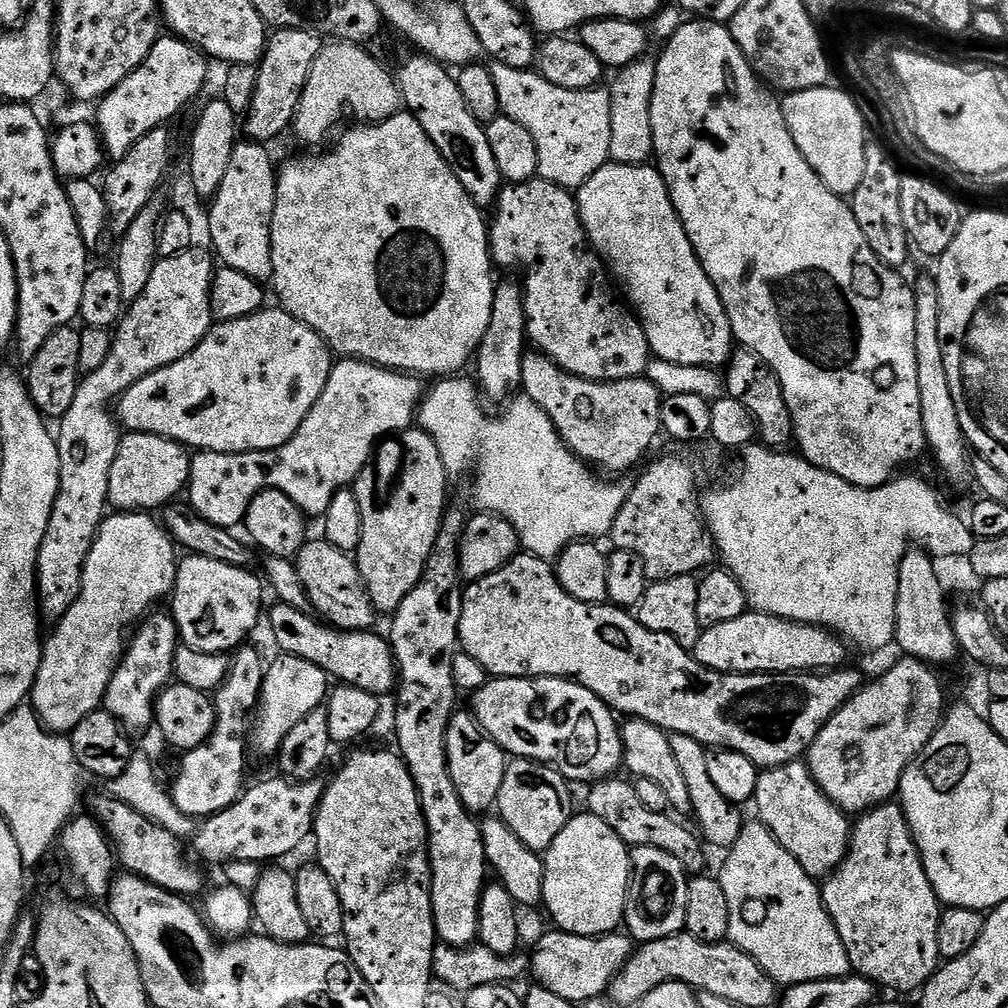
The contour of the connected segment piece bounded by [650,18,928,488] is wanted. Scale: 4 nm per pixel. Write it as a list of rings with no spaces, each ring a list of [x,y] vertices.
[[[699,18],[689,19],[687,22],[681,23],[680,29],[673,36],[667,37],[665,44],[668,45],[661,50],[660,56],[657,55],[655,57],[656,77],[654,78],[654,94],[650,102],[650,126],[654,130],[654,146],[652,147],[654,164],[655,167],[660,169],[662,178],[666,182],[668,193],[674,202],[674,210],[686,230],[686,238],[690,238],[690,242],[694,246],[694,254],[698,254],[698,262],[702,262],[702,270],[706,270],[710,282],[714,282],[714,290],[718,290],[718,298],[722,298],[722,306],[726,310],[726,318],[732,327],[735,343],[739,347],[748,348],[754,354],[758,354],[758,358],[762,358],[768,363],[770,370],[774,370],[774,374],[784,391],[786,406],[792,415],[792,435],[795,447],[800,447],[797,448],[799,455],[822,470],[830,470],[830,474],[838,474],[838,478],[846,478],[846,482],[850,482],[854,486],[880,488],[903,469],[900,468],[903,464],[912,464],[920,455],[925,455],[928,446],[926,434],[922,430],[922,406],[918,398],[918,354],[914,354],[914,310],[916,309],[914,298],[916,293],[913,285],[911,283],[907,284],[900,277],[901,273],[897,269],[883,264],[878,258],[878,254],[874,254],[874,250],[870,250],[870,242],[866,242],[866,234],[862,234],[862,226],[858,226],[858,218],[854,218],[849,201],[845,197],[836,196],[832,193],[822,182],[822,178],[818,178],[818,174],[812,169],[810,162],[806,162],[806,158],[802,158],[802,150],[798,150],[798,146],[786,126],[786,118],[784,117],[781,101],[779,99],[775,100],[771,96],[773,93],[765,87],[760,77],[756,75],[755,70],[749,66],[748,60],[739,48],[738,43],[735,42],[729,29],[723,23]]]

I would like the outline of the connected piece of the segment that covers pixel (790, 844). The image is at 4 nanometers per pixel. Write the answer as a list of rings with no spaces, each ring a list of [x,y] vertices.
[[[803,759],[795,760],[789,764],[783,764],[777,768],[765,768],[758,778],[754,805],[759,823],[765,824],[774,834],[774,838],[794,857],[794,862],[806,870],[806,874],[817,882],[828,879],[836,872],[848,854],[848,841],[852,839],[853,821],[840,809],[814,782],[812,771],[808,769]]]

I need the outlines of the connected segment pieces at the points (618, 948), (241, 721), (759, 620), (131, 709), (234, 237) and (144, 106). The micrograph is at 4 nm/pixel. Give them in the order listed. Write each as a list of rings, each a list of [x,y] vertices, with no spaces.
[[[559,930],[551,931],[530,952],[530,972],[536,975],[535,983],[539,987],[550,990],[550,994],[558,994],[558,998],[568,1000],[574,1006],[584,1006],[589,1000],[601,999],[611,989],[613,978],[634,951],[634,941],[627,934],[579,936]]]
[[[248,647],[235,649],[230,660],[228,676],[214,693],[216,725],[208,740],[202,742],[202,746],[179,757],[180,769],[176,772],[176,781],[170,784],[170,791],[174,806],[178,806],[178,810],[182,810],[182,814],[187,816],[207,818],[226,810],[246,787],[244,775],[248,772],[250,733],[256,705],[260,703],[266,667],[266,660]]]
[[[749,610],[742,614],[742,618],[703,629],[694,655],[698,663],[715,672],[749,676],[767,672],[839,670],[849,663],[848,651],[849,645],[827,628]]]
[[[167,611],[158,612],[140,621],[110,678],[110,686],[104,692],[103,711],[109,712],[129,734],[153,727],[156,699],[174,680],[174,654],[178,647],[176,622]]]
[[[255,142],[237,143],[234,154],[230,154],[230,166],[226,169],[226,178],[222,178],[222,186],[218,186],[215,196],[210,201],[212,209],[208,212],[208,236],[212,239],[210,245],[211,251],[214,253],[215,259],[221,265],[230,270],[239,270],[241,274],[246,274],[246,278],[254,278],[261,282],[271,281],[272,271],[274,270],[274,262],[272,261],[272,219],[274,218],[274,206],[276,205],[276,178],[278,175],[277,165],[272,165],[272,156],[268,153],[269,149],[263,144]]]
[[[173,34],[161,35],[150,54],[146,54],[146,62],[134,74],[126,74],[110,94],[98,101],[100,109],[94,123],[100,130],[105,153],[113,161],[121,160],[138,138],[146,138],[150,130],[165,127],[167,120],[174,119],[203,90],[208,80],[208,65],[204,52],[195,45]]]

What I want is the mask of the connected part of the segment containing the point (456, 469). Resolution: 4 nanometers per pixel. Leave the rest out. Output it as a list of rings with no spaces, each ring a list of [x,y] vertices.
[[[460,378],[437,379],[433,383],[436,385],[427,389],[418,409],[418,424],[426,434],[430,434],[430,438],[434,438],[434,446],[438,446],[438,454],[442,454],[442,466],[446,466],[449,477],[464,476],[476,468],[476,481],[472,484],[475,511],[501,516],[510,522],[518,534],[521,549],[529,556],[549,562],[555,561],[566,546],[577,540],[591,541],[600,538],[596,536],[607,537],[614,526],[614,518],[618,518],[618,510],[622,510],[626,502],[629,489],[615,484],[612,481],[615,479],[601,478],[589,465],[579,460],[568,449],[566,442],[562,442],[554,422],[550,422],[546,410],[542,410],[538,402],[523,394],[517,395],[503,409],[505,412],[501,416],[491,420],[484,416],[485,405],[477,381],[472,378],[456,379]]]

